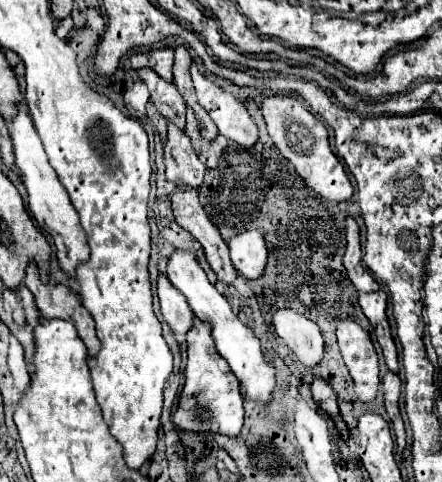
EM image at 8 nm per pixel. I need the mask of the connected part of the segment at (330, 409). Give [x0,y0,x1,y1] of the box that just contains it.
[312,378,350,440]

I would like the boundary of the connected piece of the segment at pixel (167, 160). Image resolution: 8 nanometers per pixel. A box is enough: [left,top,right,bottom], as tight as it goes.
[164,122,206,188]

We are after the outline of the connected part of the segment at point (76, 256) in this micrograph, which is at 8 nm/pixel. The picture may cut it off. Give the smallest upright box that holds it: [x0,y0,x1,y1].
[10,108,88,278]

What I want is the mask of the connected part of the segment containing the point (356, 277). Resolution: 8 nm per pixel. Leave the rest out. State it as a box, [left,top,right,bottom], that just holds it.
[344,216,380,292]

